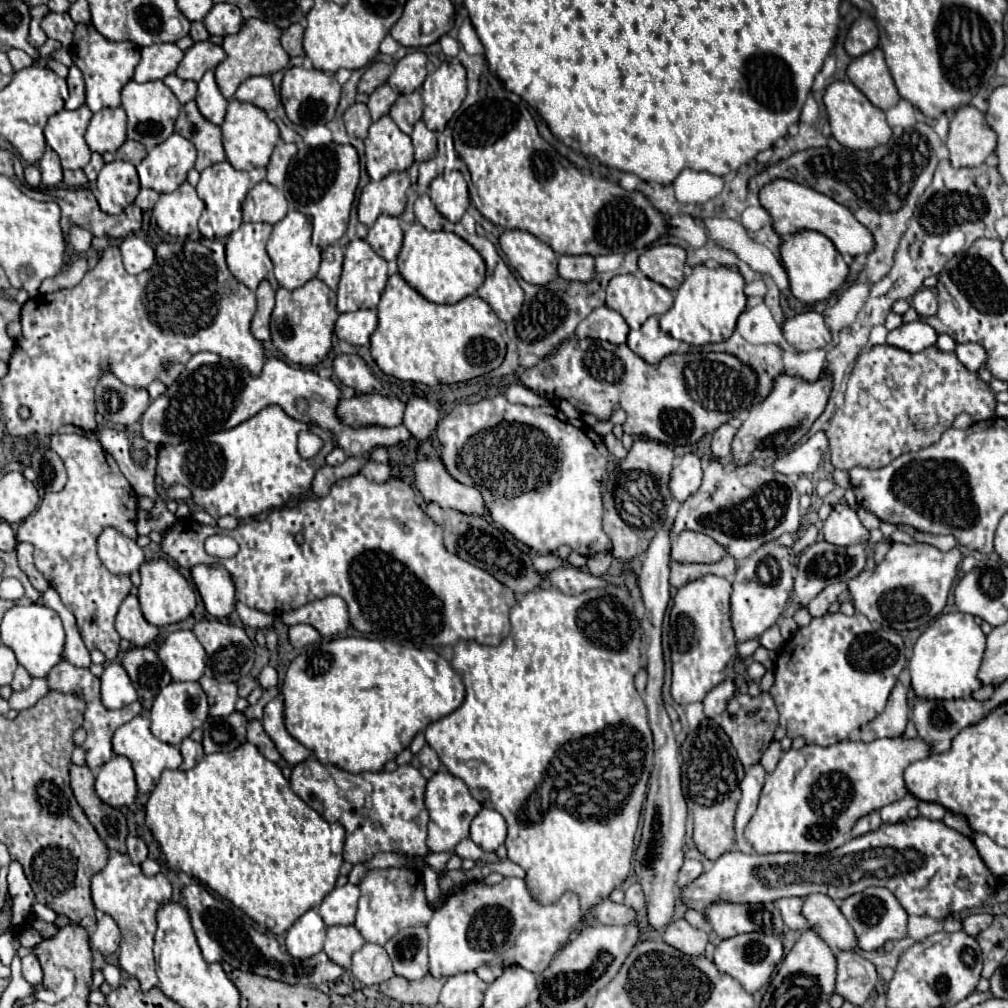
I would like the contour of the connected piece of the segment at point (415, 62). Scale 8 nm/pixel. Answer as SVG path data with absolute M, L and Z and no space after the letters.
M423 51L407 53L397 65L395 71L389 77L389 87L395 93L413 93L419 89L427 77L427 55Z

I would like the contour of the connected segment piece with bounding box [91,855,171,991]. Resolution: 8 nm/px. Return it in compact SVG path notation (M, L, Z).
M111 855L107 865L91 879L93 903L99 911L111 915L121 929L119 965L129 975L137 977L143 991L157 985L155 961L153 961L153 937L157 931L157 911L161 905L171 901L171 883L163 873L145 877L141 867L135 865L127 855Z

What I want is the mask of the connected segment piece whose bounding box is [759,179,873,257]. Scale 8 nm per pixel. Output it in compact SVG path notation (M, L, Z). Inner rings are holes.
M775 179L759 191L759 201L761 201L761 207L771 215L775 233L781 237L803 231L803 229L813 229L823 233L827 239L831 239L841 255L855 257L859 253L865 255L873 249L873 235L853 217L853 213L845 205L835 203L831 197L811 187L805 187L787 179Z

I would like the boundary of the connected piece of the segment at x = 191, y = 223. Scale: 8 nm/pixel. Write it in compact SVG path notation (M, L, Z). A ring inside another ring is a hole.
M183 183L175 191L163 193L159 197L159 201L153 207L153 215L161 231L175 237L187 237L189 233L197 231L197 221L203 209L205 205L197 197L195 187Z

